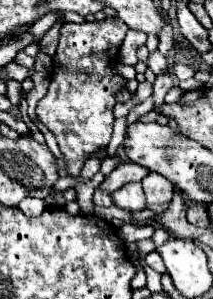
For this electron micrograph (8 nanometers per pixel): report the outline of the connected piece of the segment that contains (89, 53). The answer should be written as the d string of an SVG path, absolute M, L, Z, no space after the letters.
M106 17L104 21L64 23L60 29L50 87L38 101L36 115L56 135L70 175L80 175L86 155L110 143L116 93L126 87L126 79L114 73L126 33L128 27L118 17Z

